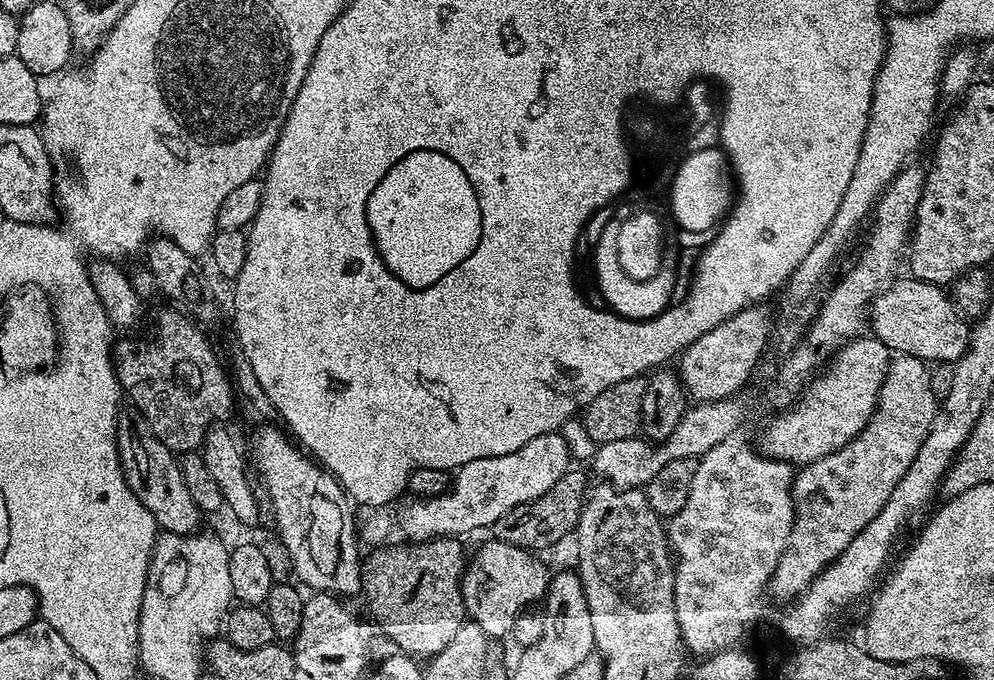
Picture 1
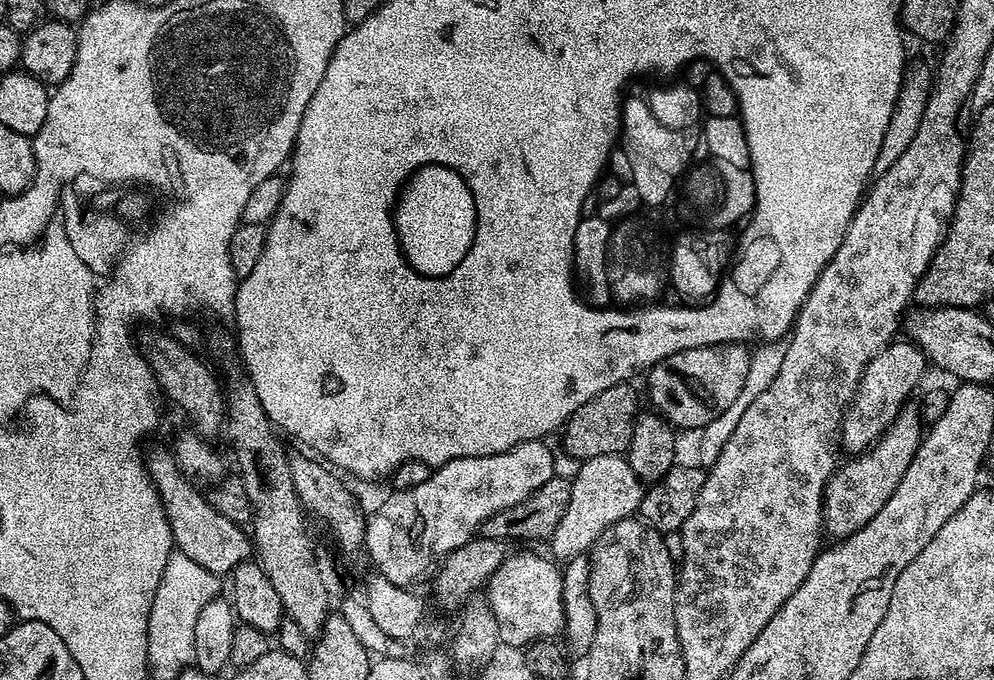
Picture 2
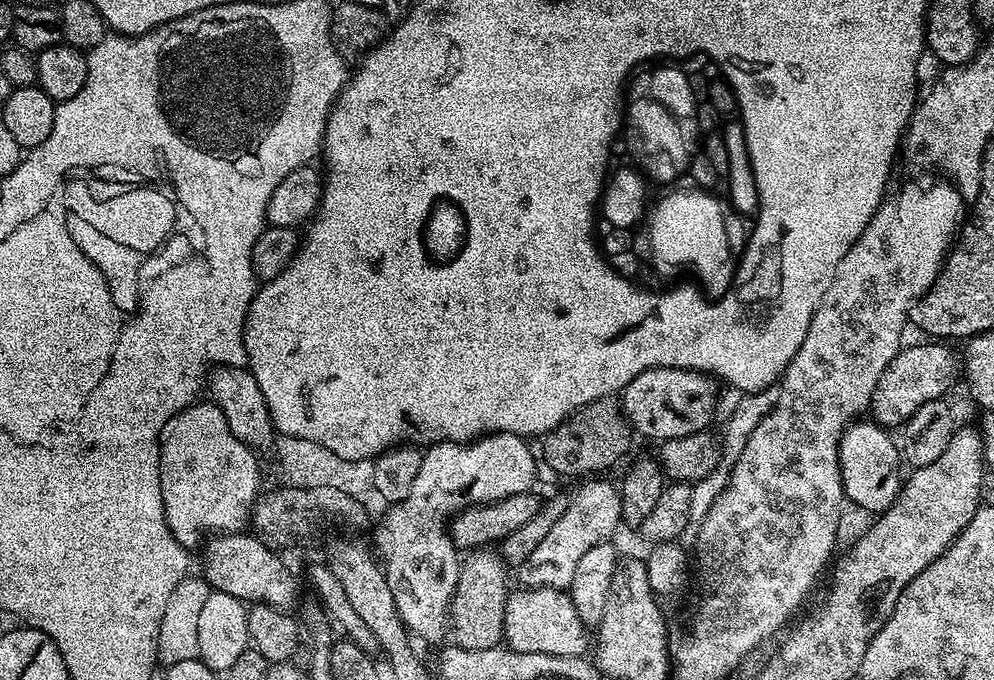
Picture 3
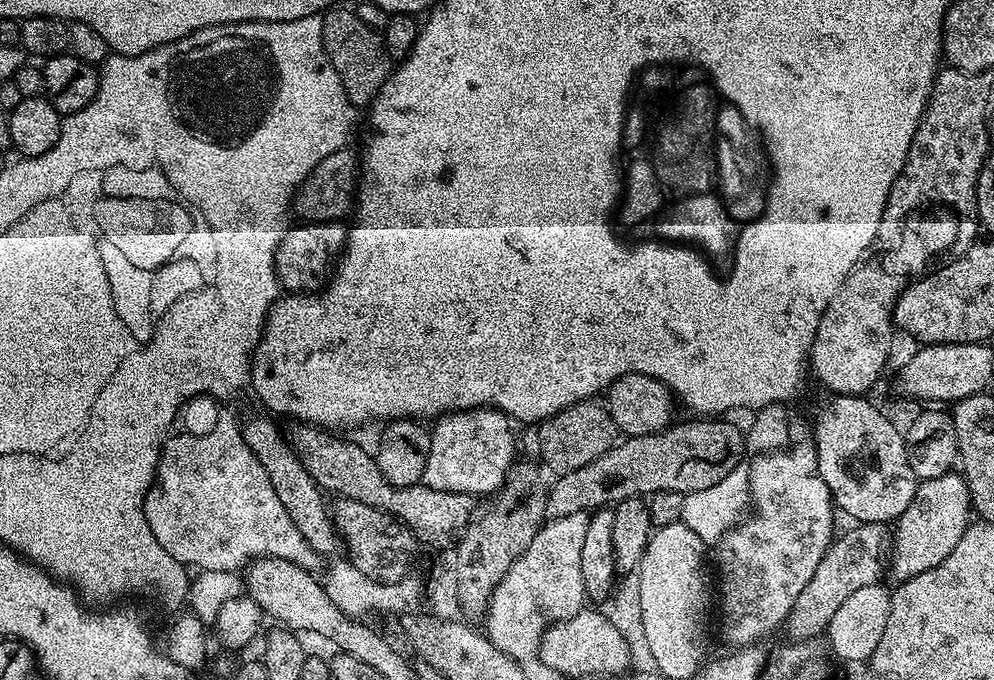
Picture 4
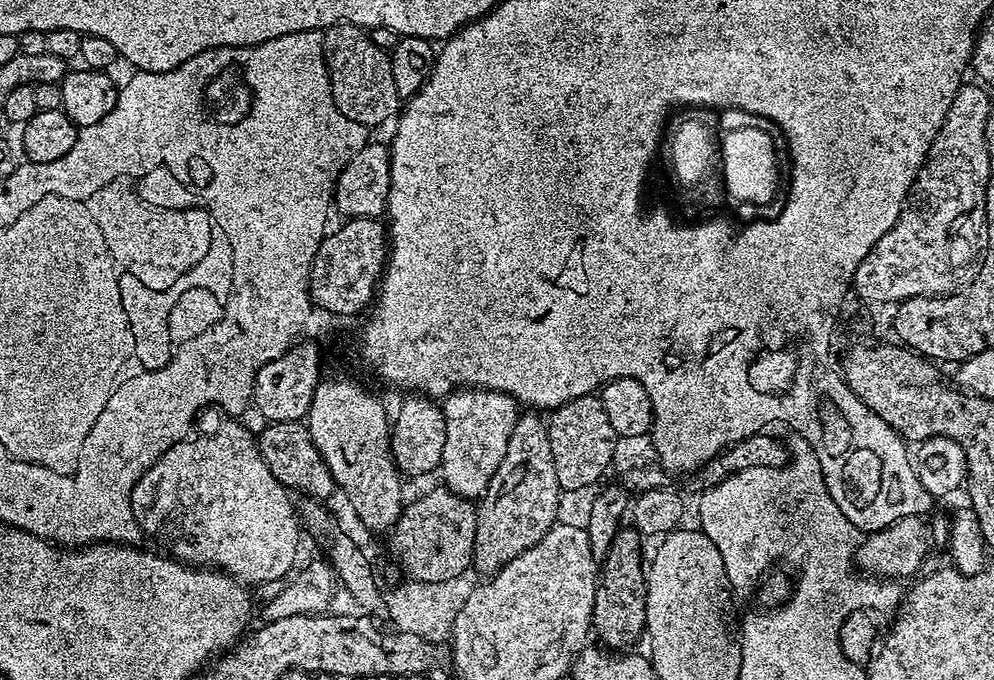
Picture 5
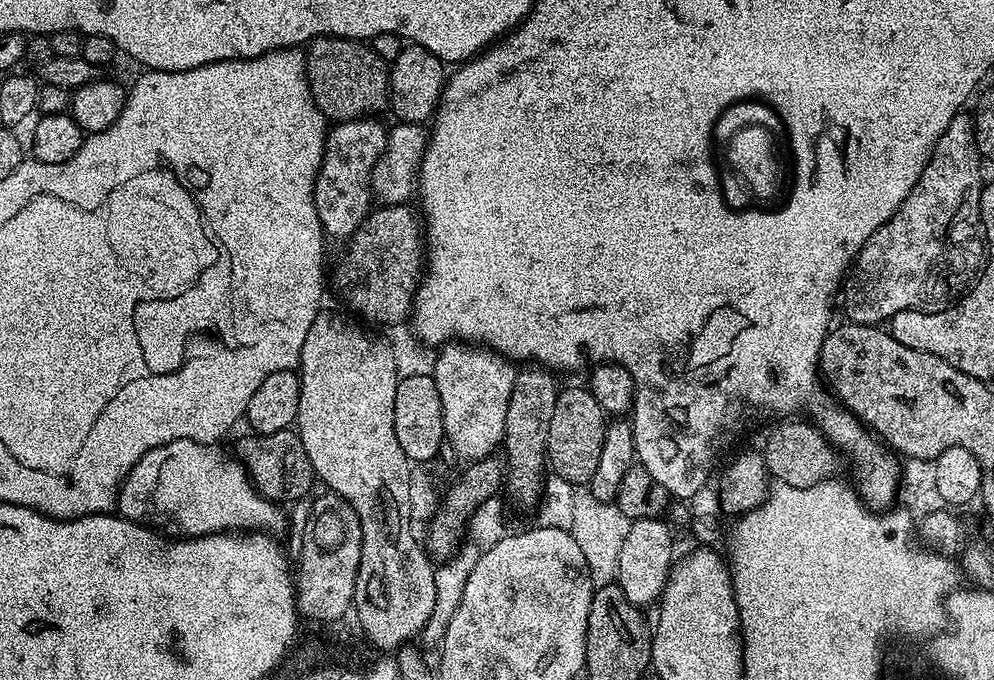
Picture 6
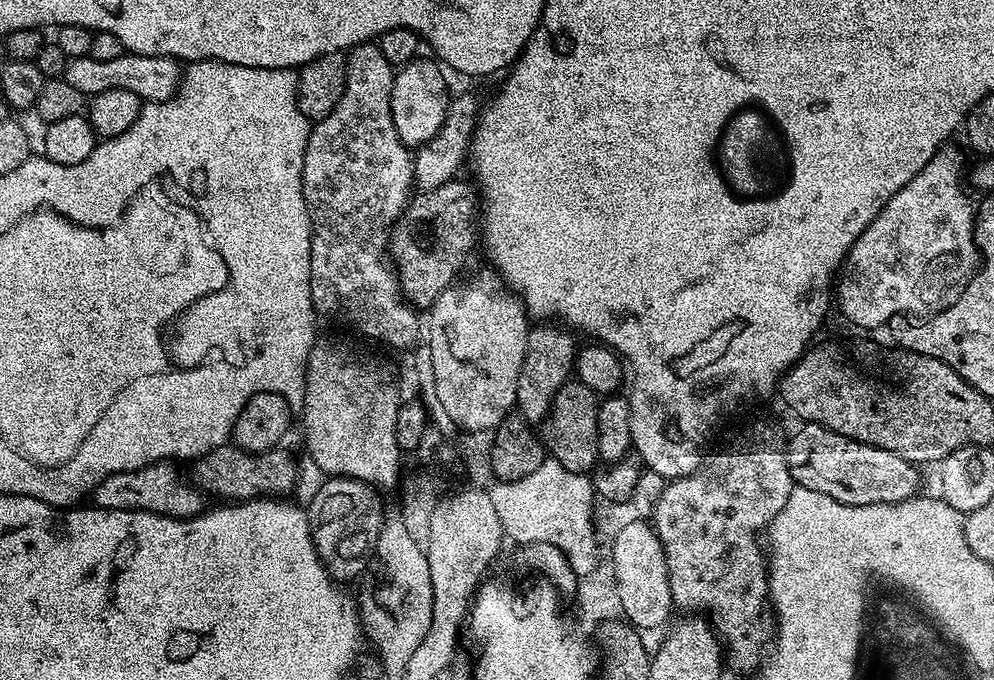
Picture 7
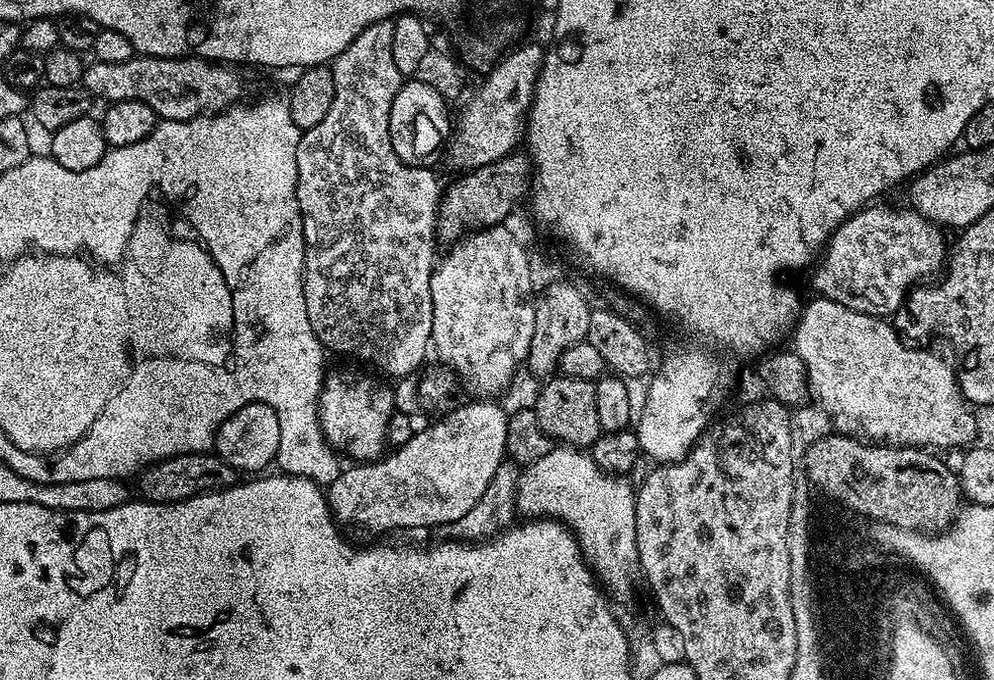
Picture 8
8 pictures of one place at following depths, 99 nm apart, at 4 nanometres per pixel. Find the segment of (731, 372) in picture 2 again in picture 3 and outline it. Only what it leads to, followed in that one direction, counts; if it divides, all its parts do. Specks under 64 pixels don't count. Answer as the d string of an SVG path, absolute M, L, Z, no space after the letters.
M651 368L638 374L619 393L618 403L624 410L628 426L637 437L663 442L686 438L695 432L703 432L709 427L712 415L716 412L717 381L706 372L695 372L689 368Z

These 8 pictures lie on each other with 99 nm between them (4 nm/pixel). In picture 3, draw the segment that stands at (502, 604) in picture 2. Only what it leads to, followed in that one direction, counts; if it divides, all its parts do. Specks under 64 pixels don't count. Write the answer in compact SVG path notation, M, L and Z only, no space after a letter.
M520 586L509 591L506 602L506 618L504 619L504 640L507 647L526 654L552 654L582 656L590 648L590 632L584 627L578 610L574 610L574 602L567 591L558 588L529 588Z

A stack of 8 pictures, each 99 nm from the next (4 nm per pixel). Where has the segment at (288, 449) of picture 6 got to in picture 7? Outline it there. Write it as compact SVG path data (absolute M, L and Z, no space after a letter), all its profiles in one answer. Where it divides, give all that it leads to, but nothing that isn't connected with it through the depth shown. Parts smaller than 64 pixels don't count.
M227 443L199 457L192 466L190 480L201 493L225 496L223 499L228 502L243 502L257 498L287 497L296 486L298 460L284 446L271 448L268 452L246 452Z

